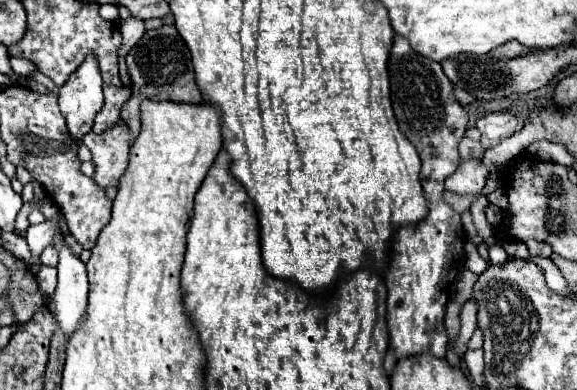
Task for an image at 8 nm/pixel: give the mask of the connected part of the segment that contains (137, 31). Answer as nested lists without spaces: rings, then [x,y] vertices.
[[[127,18],[127,20],[121,22],[119,30],[123,34],[123,44],[117,50],[117,58],[123,58],[137,44],[137,40],[143,36],[145,26],[143,26],[143,20],[139,20],[139,18]]]

